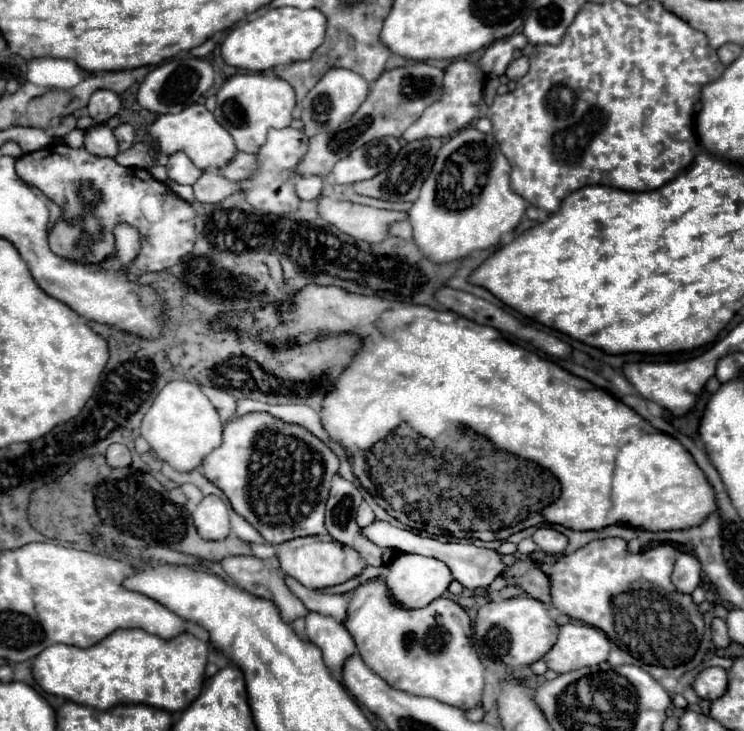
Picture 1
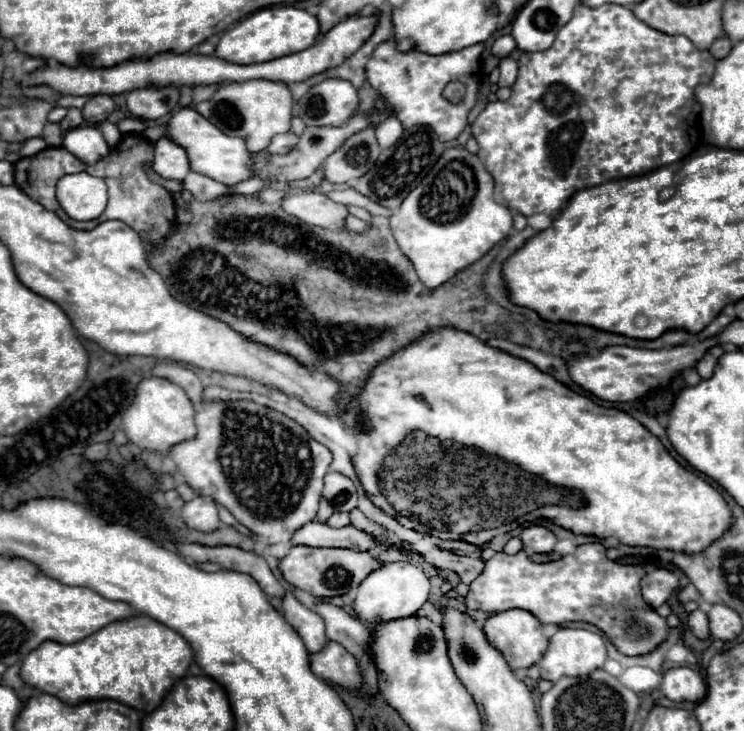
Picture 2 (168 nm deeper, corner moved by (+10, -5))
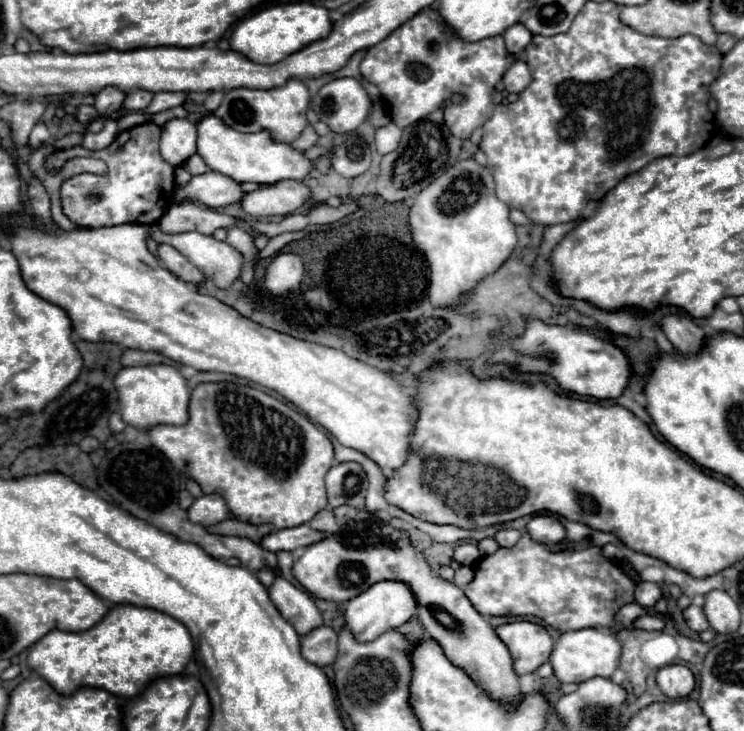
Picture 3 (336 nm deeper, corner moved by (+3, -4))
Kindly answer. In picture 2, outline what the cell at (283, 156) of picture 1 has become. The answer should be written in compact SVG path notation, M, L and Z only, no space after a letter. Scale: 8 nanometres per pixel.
M285 132L285 134L277 134L271 144L267 146L269 154L289 154L289 150L293 150L293 146L299 142L299 136L293 132Z

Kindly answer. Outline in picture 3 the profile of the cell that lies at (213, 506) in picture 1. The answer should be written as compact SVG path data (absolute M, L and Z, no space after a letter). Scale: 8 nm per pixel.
M218 493L202 495L188 509L188 519L192 523L208 527L208 525L216 525L216 523L228 519L228 509L226 509L224 499Z

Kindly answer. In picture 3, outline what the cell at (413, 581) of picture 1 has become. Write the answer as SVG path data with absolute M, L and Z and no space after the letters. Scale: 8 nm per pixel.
M378 581L372 587L368 587L364 593L360 593L358 597L348 601L346 625L348 625L348 629L352 629L352 633L358 641L372 641L380 633L396 629L402 623L406 623L408 619L412 619L416 615L416 609L418 609L418 601L416 601L416 595L408 583L404 583L404 581Z

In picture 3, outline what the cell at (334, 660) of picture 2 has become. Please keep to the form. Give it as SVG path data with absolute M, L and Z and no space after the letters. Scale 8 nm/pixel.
M320 627L302 637L302 657L318 667L334 665L338 655L336 631L332 627Z

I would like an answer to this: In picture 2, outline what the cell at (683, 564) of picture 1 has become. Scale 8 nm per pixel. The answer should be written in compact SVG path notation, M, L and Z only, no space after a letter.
M653 568L641 580L641 594L651 608L665 604L679 588L679 576L665 568Z

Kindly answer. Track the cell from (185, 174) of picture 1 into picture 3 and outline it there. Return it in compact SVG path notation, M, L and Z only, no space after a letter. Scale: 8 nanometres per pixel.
M172 119L162 127L160 155L166 163L178 167L196 153L196 125L186 119Z

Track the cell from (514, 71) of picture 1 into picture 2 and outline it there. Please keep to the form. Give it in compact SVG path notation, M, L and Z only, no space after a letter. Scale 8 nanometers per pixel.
M501 58L499 70L501 70L499 86L513 86L513 82L517 80L517 70L519 70L517 62L513 58Z

